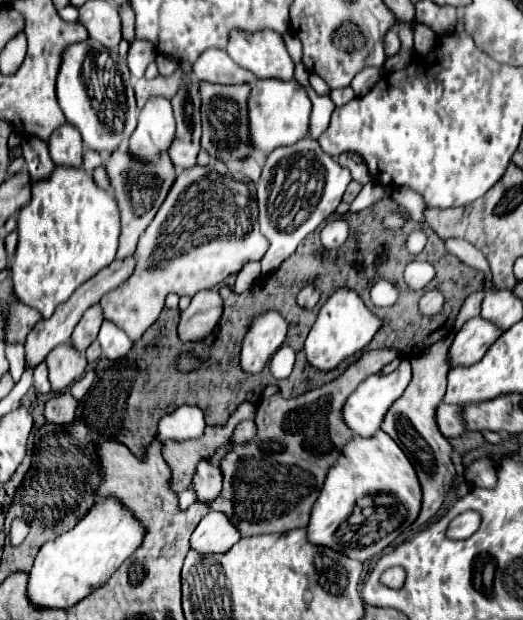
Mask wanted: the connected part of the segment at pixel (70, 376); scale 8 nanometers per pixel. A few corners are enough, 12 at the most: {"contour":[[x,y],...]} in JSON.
{"contour":[[69,341],[45,359],[55,393],[67,389],[87,367]]}

